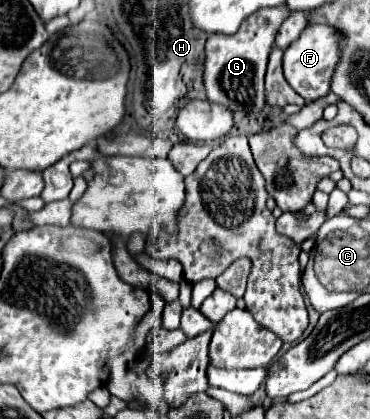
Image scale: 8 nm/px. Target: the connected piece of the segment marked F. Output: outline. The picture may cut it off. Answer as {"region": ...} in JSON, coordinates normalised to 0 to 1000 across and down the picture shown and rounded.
{"region":[[[838,57],[811,81],[811,91],[768,119],[768,186],[827,243],[859,239],[892,220],[892,181],[919,134],[919,95],[924,81],[914,81],[914,72],[903,72],[897,62]]]}

